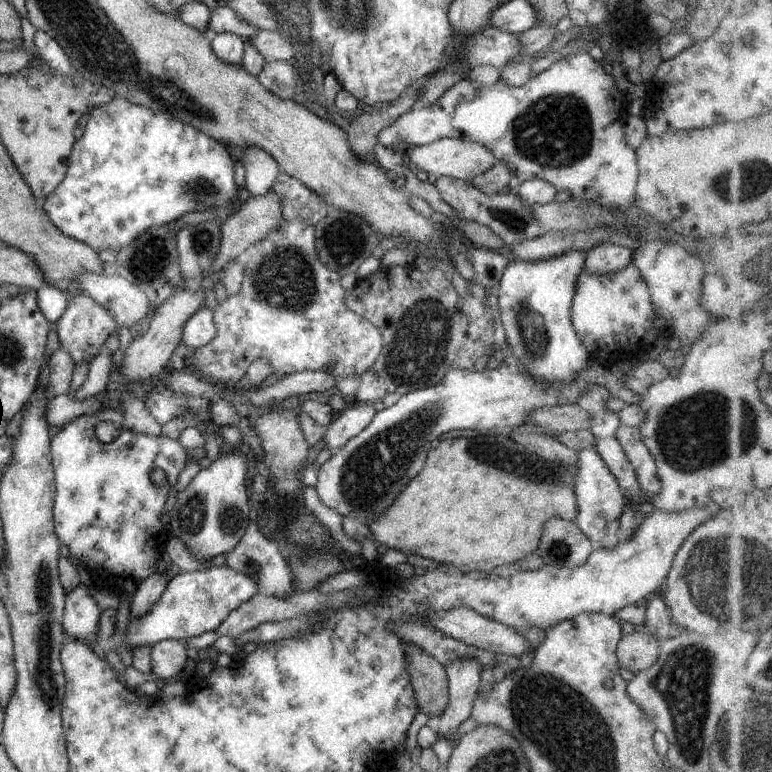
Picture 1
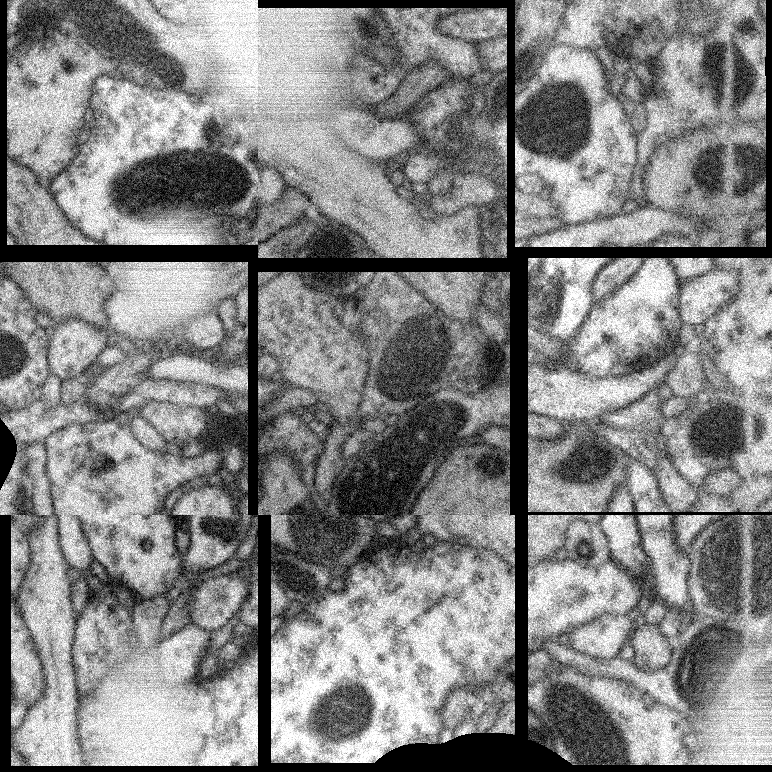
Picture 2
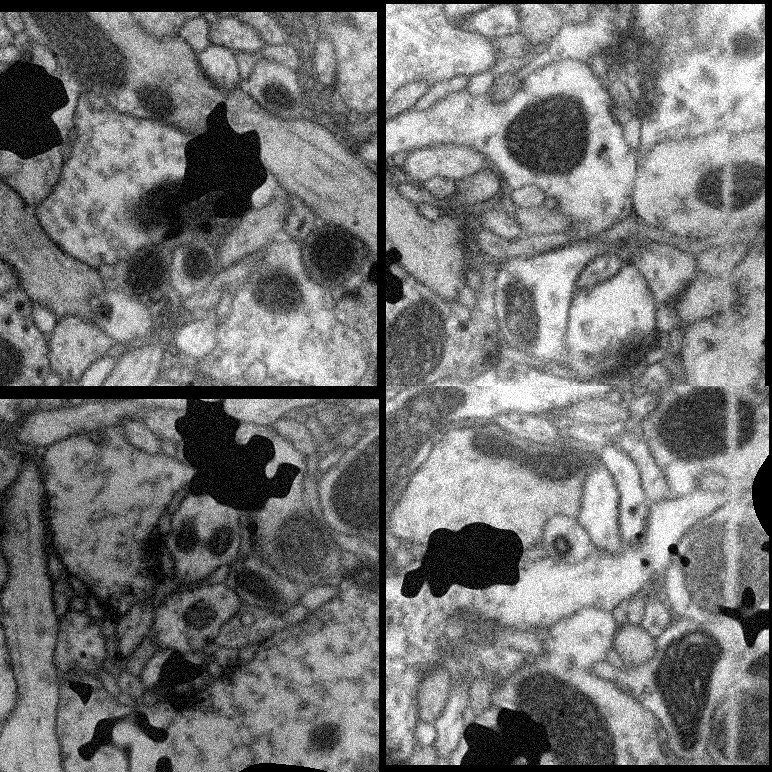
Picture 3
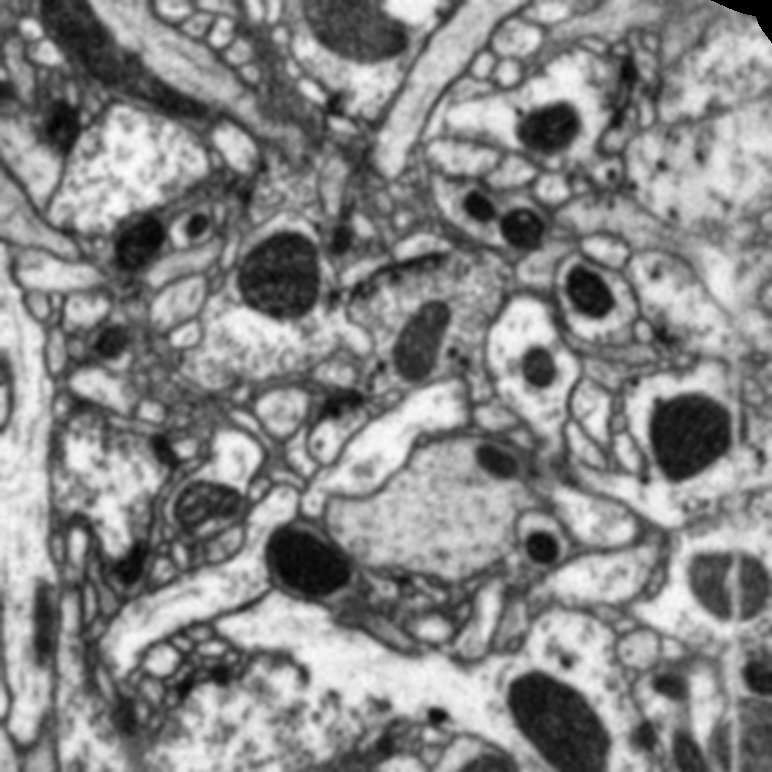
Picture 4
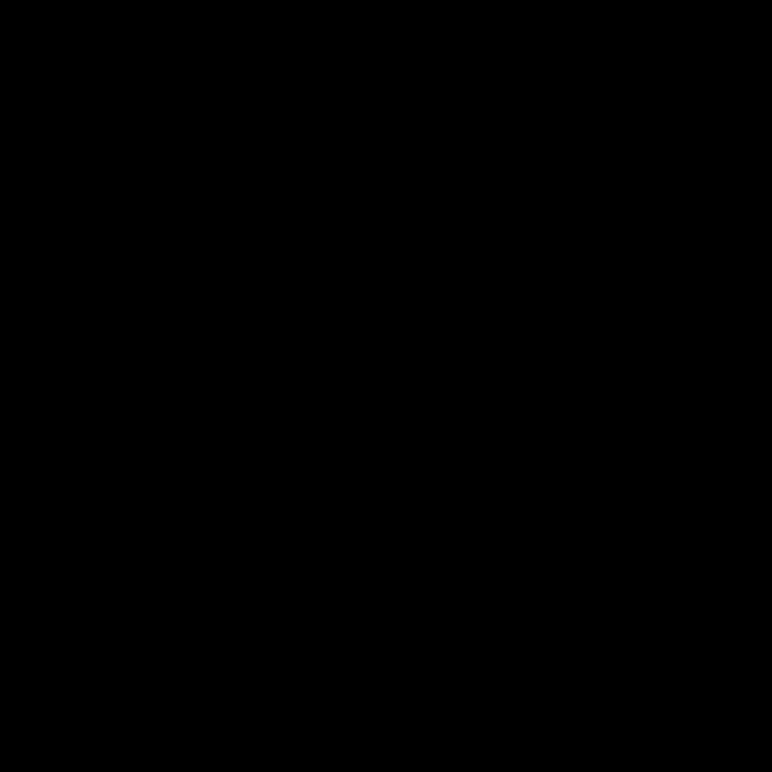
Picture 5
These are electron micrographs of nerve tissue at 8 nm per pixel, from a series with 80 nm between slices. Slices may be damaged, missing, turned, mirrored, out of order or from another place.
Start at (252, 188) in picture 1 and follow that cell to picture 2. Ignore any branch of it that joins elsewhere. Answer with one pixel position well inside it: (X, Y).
(267, 185)

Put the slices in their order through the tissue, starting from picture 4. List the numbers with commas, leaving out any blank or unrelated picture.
4, 1, 3, 2

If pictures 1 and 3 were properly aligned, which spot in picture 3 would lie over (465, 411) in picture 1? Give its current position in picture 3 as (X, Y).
(462, 404)

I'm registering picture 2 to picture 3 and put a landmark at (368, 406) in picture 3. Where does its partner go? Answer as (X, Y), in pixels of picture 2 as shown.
(370, 408)

